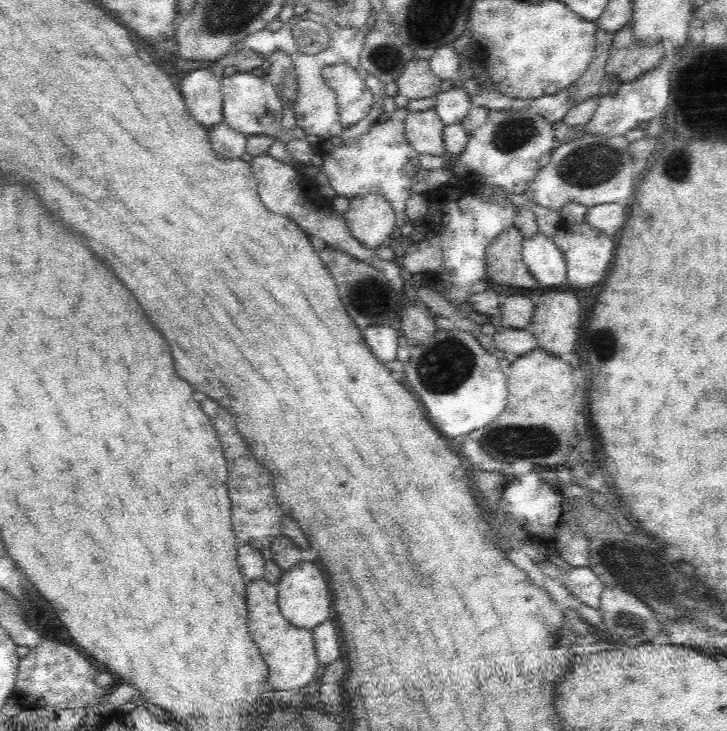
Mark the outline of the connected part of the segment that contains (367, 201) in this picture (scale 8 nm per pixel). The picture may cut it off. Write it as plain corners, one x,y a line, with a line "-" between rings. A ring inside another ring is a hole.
377,192
352,196
344,219
352,236
372,249
390,242
399,225
392,205

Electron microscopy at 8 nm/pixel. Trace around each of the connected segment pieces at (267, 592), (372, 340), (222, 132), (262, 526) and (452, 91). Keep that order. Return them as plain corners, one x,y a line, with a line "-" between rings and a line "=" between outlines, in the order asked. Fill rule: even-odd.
261,578
249,581
246,590
248,630
268,665
267,683
278,691
303,690
304,686
316,679
315,673
320,666
312,630
298,628
284,618
278,604
276,584
=
372,325
364,328
364,340
370,346
369,350
381,363
396,360
401,337
400,332
390,326
=
224,121
209,129
211,147
217,155
235,161
246,157
247,136
230,128
=
206,398
202,402
204,412
214,420
216,432
220,436
220,442
224,446
224,454
228,460
228,492
232,503
232,524
235,535
241,541
247,542
250,546
268,553
271,542
278,536
282,535
282,510
276,502
274,496
274,486
272,486
272,476
266,474
266,468
256,462
252,450
242,442
234,420
230,414
218,406
214,400
-
262,474
262,478
260,478
=
452,86
436,96
435,109
441,121
448,126
460,124
472,108
471,96
462,87

